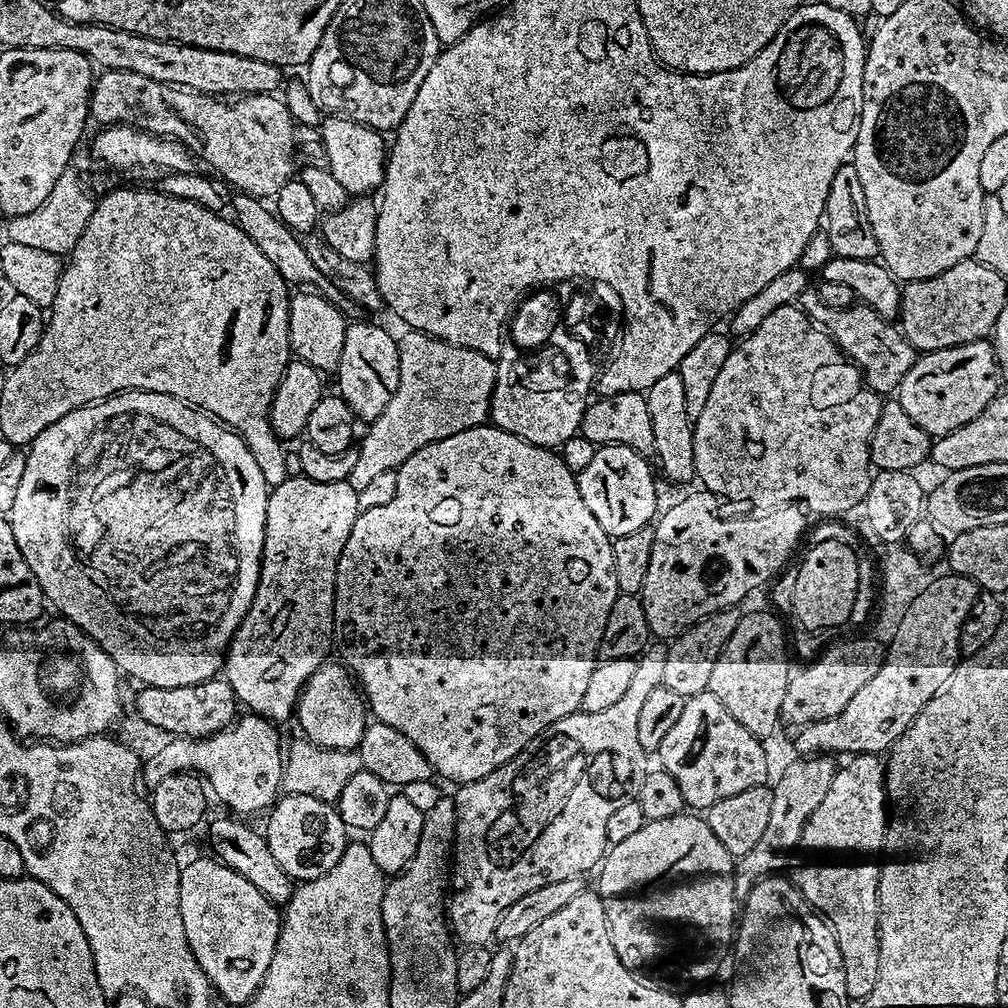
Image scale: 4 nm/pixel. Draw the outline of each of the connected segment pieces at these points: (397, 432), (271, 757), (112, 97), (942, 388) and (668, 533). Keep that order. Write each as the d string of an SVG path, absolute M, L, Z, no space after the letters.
M404 332L396 341L398 390L382 414L369 423L368 432L358 444L358 461L348 475L348 485L358 494L364 493L386 472L395 471L406 458L410 458L410 454L430 442L485 423L491 411L493 382L496 380L495 361L491 357L443 343L423 332Z
M244 714L244 717L241 715L239 718L233 719L232 723L228 725L227 728L223 728L222 731L216 732L212 736L207 736L206 738L202 738L201 740L194 740L187 736L177 736L175 738L165 739L165 744L161 746L160 749L157 750L156 753L153 754L149 760L145 759L140 766L140 775L138 777L139 783L141 785L144 784L146 786L145 789L151 790L158 786L158 782L162 782L162 778L166 778L170 774L174 774L175 772L191 772L206 781L207 787L210 789L211 795L213 797L216 796L221 800L222 803L225 804L228 808L233 808L233 813L236 814L244 814L240 812L260 812L263 813L265 810L272 807L273 804L276 803L278 799L278 793L281 791L280 786L280 769L282 767L282 744L280 748L280 736L275 732L273 721L265 720L263 716L257 716L255 714Z
M101 71L94 80L90 116L100 126L124 124L127 128L140 128L154 136L177 140L188 147L199 163L201 160L209 168L209 173L217 172L237 193L275 198L278 190L294 176L294 119L276 94L227 100L154 82L142 74Z
M987 339L975 340L917 355L914 366L910 366L910 374L902 378L898 399L911 420L918 422L929 436L939 438L978 418L998 395L1000 383L1002 377L991 343Z
M703 490L695 491L682 497L677 504L670 505L665 512L663 509L659 513L652 533L646 576L642 578L638 593L649 633L664 642L671 641L710 614L727 612L740 606L736 604L742 603L755 588L762 587L764 583L767 585L791 561L788 559L791 558L800 535L804 536L806 532L805 513L799 507L775 508L773 512L744 514L748 516L723 520L716 513L717 497Z

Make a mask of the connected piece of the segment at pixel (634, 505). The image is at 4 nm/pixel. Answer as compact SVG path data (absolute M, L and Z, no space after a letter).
M605 444L595 449L586 468L576 476L576 485L586 510L594 514L594 522L602 526L609 538L634 534L634 530L647 528L657 515L653 469L640 456L643 455L637 449L625 444Z

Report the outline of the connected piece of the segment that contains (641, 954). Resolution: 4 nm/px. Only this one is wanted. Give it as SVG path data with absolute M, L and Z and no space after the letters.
M681 814L645 822L642 830L637 830L631 838L611 845L598 868L598 891L604 901L610 942L622 966L648 978L661 976L676 984L688 984L684 986L700 986L711 981L708 979L719 970L724 952L726 956L733 943L738 923L734 858L714 838L707 819L699 820L696 816L699 815Z

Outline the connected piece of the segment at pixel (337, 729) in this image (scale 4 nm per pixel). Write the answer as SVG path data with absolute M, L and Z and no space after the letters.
M325 662L304 685L299 700L296 701L295 719L300 719L303 735L311 744L319 748L352 750L357 747L364 733L366 723L366 701L361 689L354 683L343 663Z

